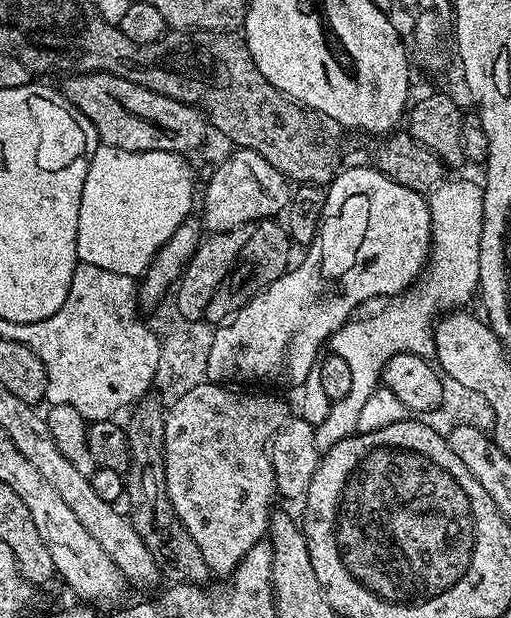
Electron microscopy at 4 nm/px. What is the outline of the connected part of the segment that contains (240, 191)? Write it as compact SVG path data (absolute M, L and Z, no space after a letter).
M232 149L232 154L216 168L207 182L207 191L202 191L201 206L203 202L203 218L201 226L204 231L211 234L220 234L231 230L235 226L250 227L265 218L275 218L282 215L291 199L292 187L265 156L252 150Z

